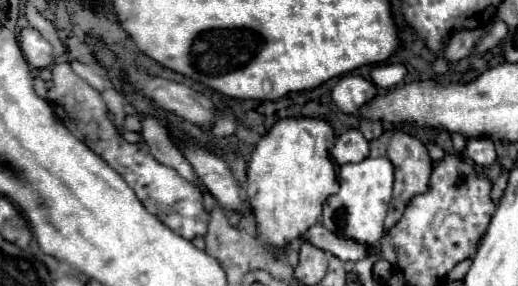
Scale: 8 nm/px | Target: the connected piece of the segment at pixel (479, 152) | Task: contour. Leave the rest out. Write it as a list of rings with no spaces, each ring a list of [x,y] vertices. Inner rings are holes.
[[[469,139],[467,141],[467,151],[465,155],[481,167],[491,167],[497,161],[495,155],[495,145],[491,139]]]

